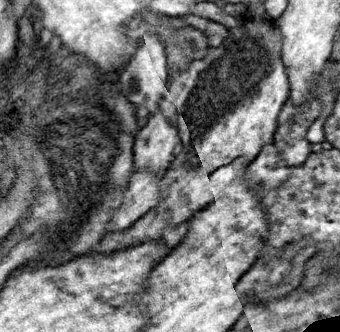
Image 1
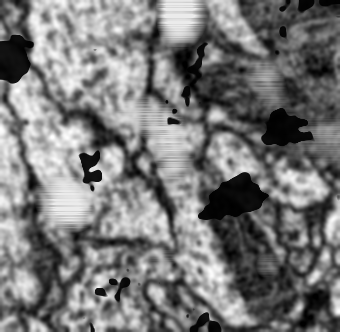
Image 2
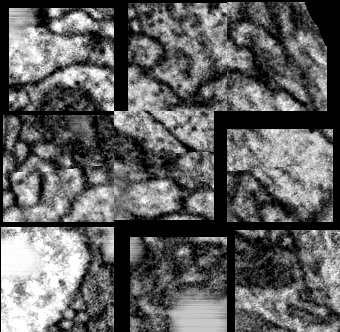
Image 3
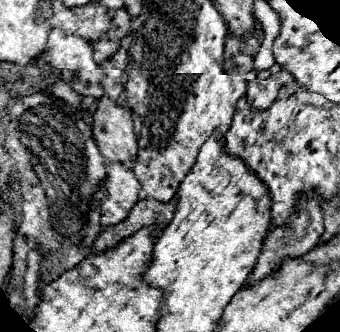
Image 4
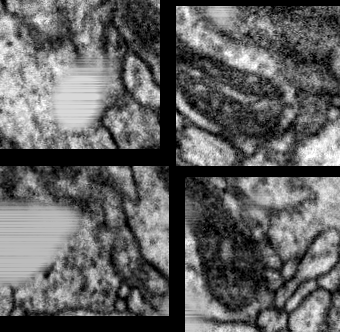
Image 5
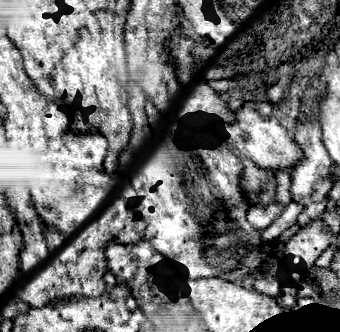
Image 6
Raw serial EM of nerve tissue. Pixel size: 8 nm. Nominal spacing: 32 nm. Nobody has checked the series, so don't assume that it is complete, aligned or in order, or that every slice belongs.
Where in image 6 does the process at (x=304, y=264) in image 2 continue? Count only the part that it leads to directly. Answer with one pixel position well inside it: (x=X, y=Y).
(x=261, y=217)

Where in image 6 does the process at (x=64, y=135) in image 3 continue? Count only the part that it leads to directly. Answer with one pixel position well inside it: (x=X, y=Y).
(x=189, y=195)

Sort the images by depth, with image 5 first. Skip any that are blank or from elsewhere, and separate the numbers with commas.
5, 3, 4, 1, 2, 6

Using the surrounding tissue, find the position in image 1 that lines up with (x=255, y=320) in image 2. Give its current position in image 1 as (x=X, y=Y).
(x=278, y=64)

